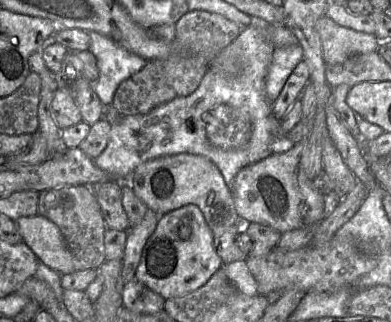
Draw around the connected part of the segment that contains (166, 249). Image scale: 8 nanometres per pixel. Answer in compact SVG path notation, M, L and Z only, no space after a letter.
M187 204L159 217L143 248L135 279L164 299L170 299L203 286L223 264L214 248L214 233L202 211L194 204Z

